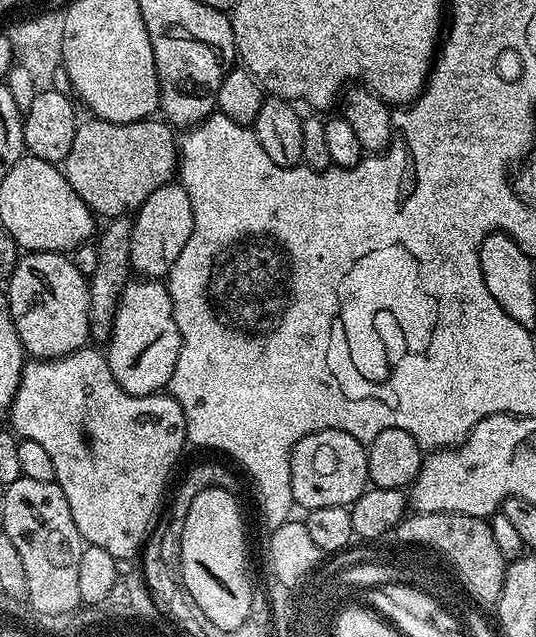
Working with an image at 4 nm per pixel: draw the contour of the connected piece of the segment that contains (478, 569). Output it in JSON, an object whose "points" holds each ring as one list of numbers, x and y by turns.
{"points":[[416,511,408,514,395,526,393,539,399,543,416,543,419,547,432,547,440,551,451,562,457,578,463,587,487,609,494,608,503,588,503,574,507,571,508,560,503,558,497,541,491,536,491,524,487,519,469,517,461,513,425,513]]}

